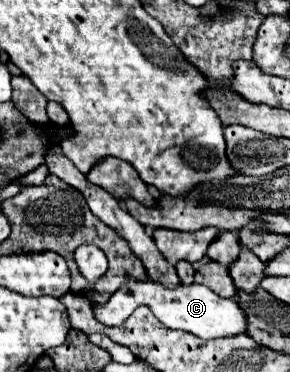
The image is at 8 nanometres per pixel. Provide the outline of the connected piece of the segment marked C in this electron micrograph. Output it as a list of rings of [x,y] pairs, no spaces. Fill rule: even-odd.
[[[126,280],[124,286],[116,294],[112,294],[112,298],[106,304],[92,304],[92,310],[96,314],[96,320],[104,326],[120,326],[138,306],[148,306],[164,326],[190,332],[198,338],[228,338],[248,334],[246,314],[240,308],[238,298],[220,298],[218,294],[212,294],[212,290],[200,284],[180,284],[178,288],[166,288],[160,282]]]

